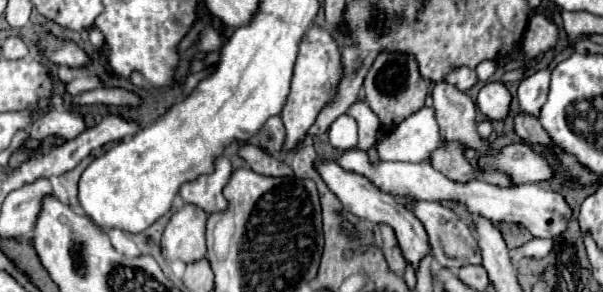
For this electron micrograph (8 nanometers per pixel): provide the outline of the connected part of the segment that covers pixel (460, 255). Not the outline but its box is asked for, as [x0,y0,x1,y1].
[411,200,481,270]

